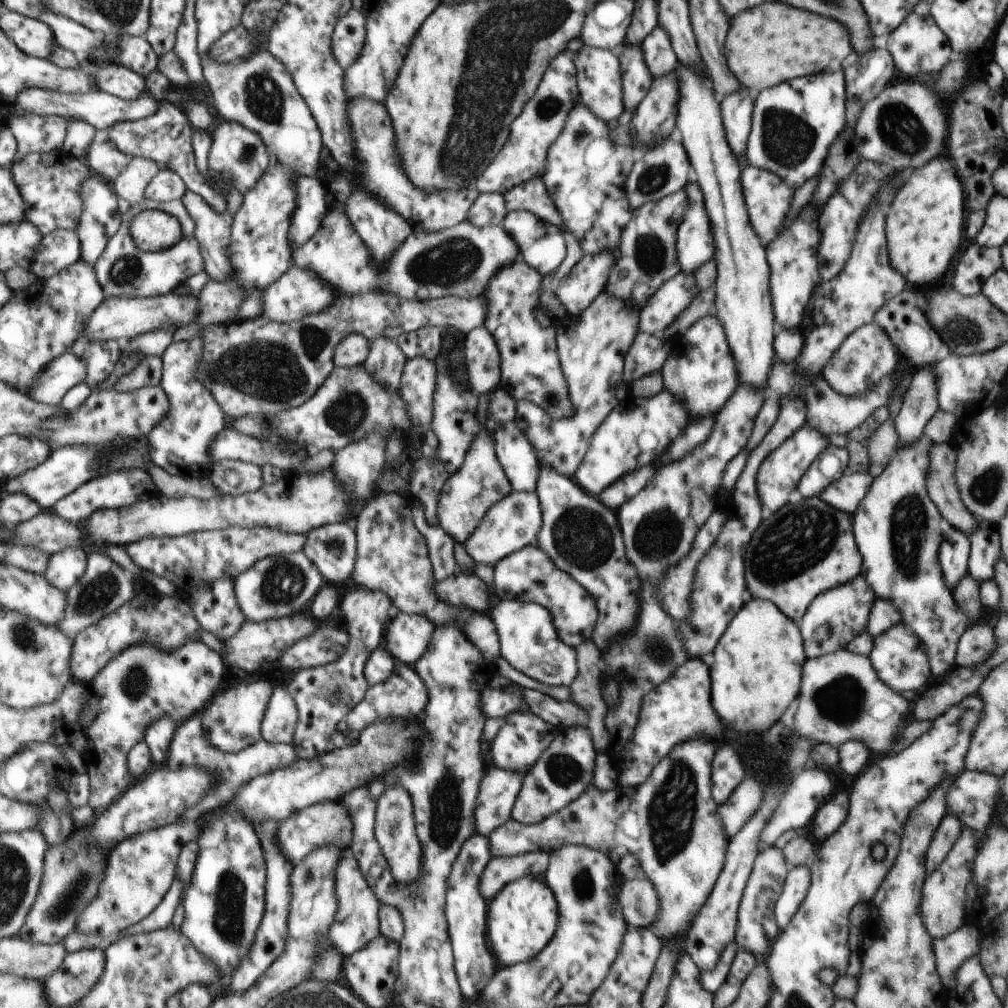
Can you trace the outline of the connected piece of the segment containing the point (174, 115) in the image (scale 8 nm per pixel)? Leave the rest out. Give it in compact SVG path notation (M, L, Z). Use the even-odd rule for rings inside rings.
M157 70L148 75L145 78L147 92L160 102L160 106L158 106L156 112L148 118L136 121L116 122L104 133L100 132L98 137L104 137L106 140L112 141L122 153L125 153L131 159L134 157L145 157L148 160L156 161L159 166L170 169L182 178L187 191L198 194L198 196L204 198L212 206L212 210L216 210L218 214L222 214L222 212L227 211L227 198L220 196L202 178L202 174L196 168L194 150L192 150L192 138L195 130L190 126L190 122L188 122L188 118L180 106L172 104L172 102L164 98L164 94L168 93L170 83L170 80Z

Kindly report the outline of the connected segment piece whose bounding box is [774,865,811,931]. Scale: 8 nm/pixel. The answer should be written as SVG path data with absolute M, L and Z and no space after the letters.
M808 865L790 868L782 894L774 904L774 916L779 931L790 925L792 916L800 908L810 889L811 874Z

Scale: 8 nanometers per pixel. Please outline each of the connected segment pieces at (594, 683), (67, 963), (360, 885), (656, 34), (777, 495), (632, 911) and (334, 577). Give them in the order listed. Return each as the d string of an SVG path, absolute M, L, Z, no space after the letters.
M584 642L576 648L578 654L578 676L570 684L572 702L582 708L588 716L586 728L592 738L592 744L597 752L612 755L614 748L610 744L610 736L604 724L604 716L608 706L602 697L600 689L600 650L594 642Z
M92 947L68 953L59 969L43 982L49 1001L59 1007L72 1007L92 991L106 968L105 950Z
M344 849L335 872L337 911L329 928L329 942L344 956L364 948L381 934L379 929L380 901L366 882L351 849Z
M657 25L641 43L644 62L652 74L652 79L664 76L677 69L678 60L671 46L668 34L661 25Z
M804 426L779 448L776 448L762 462L756 476L757 494L761 506L766 506L768 510L776 512L778 508L782 508L784 504L789 503L791 492L798 487L802 476L808 471L814 460L820 457L828 444L830 444L828 438L824 437L818 430Z
M620 877L620 890L618 894L619 907L622 906L622 914L626 924L634 926L634 928L648 928L652 927L654 922L658 920L660 916L660 898L658 898L658 892L654 884L648 880L648 878L632 878L632 880L626 880L626 878Z
M348 519L321 528L309 531L303 552L315 564L321 576L330 582L335 582L339 587L346 588L352 584L354 566L357 560L357 535L356 519Z

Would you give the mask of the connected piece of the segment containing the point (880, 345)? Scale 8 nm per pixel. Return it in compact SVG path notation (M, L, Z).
M866 324L852 332L842 342L821 375L836 392L850 397L858 397L871 391L878 381L884 379L884 376L893 373L898 359L896 348L886 332L878 324Z

